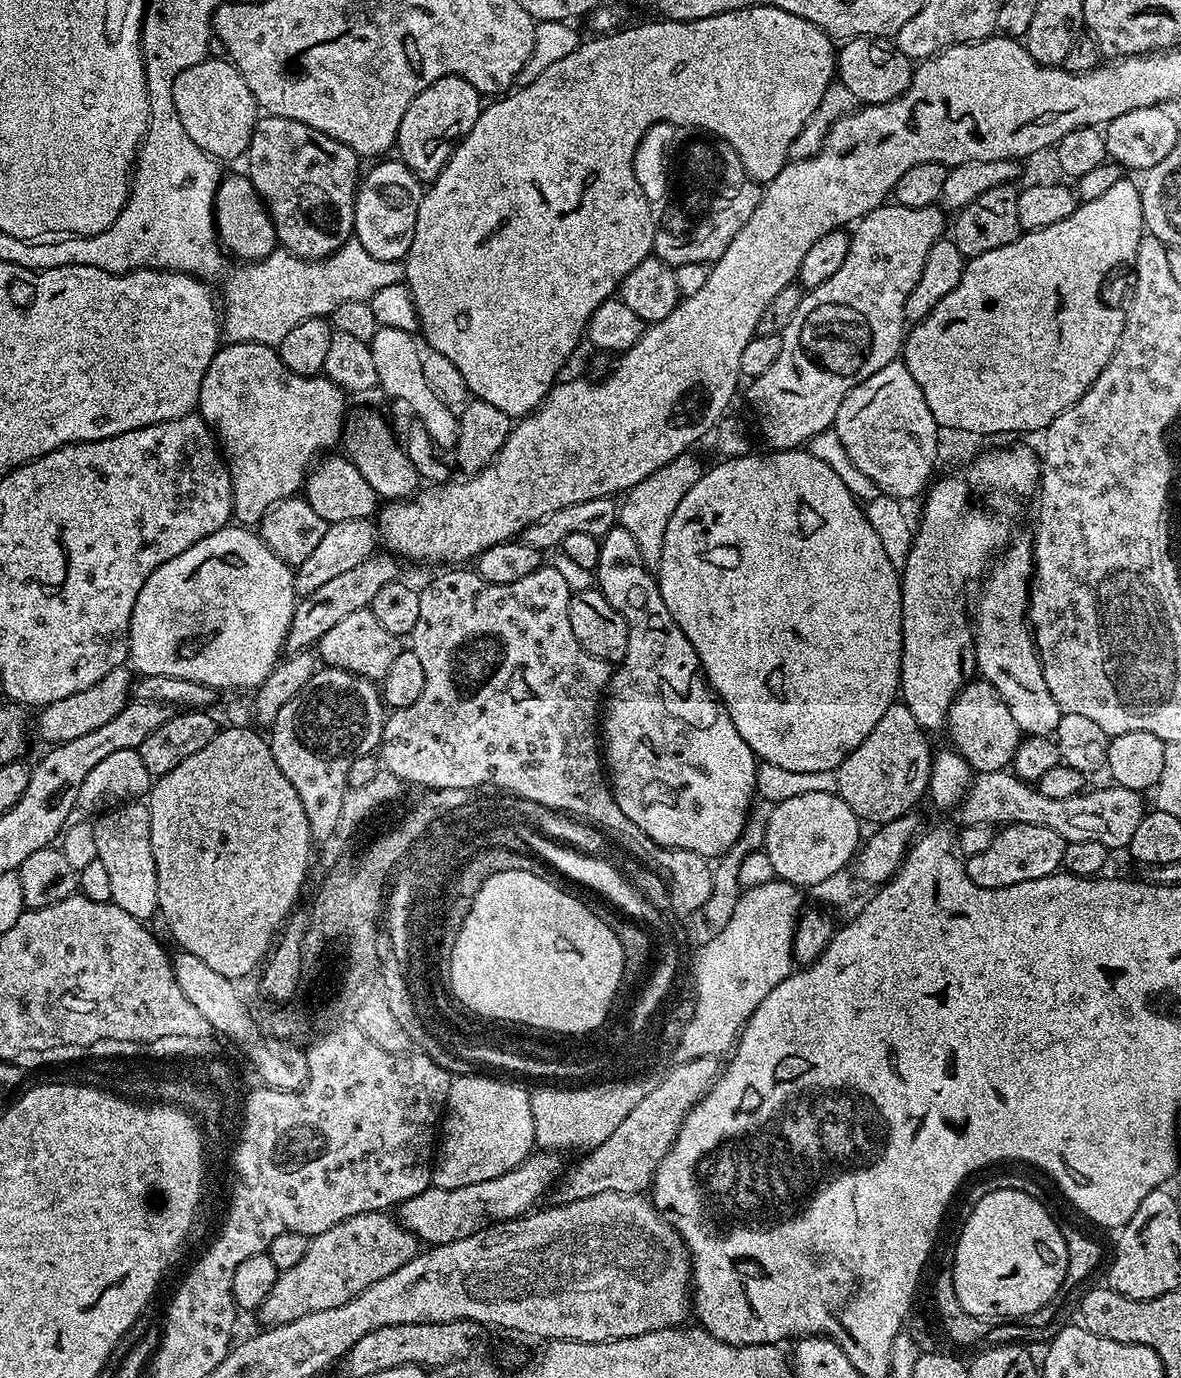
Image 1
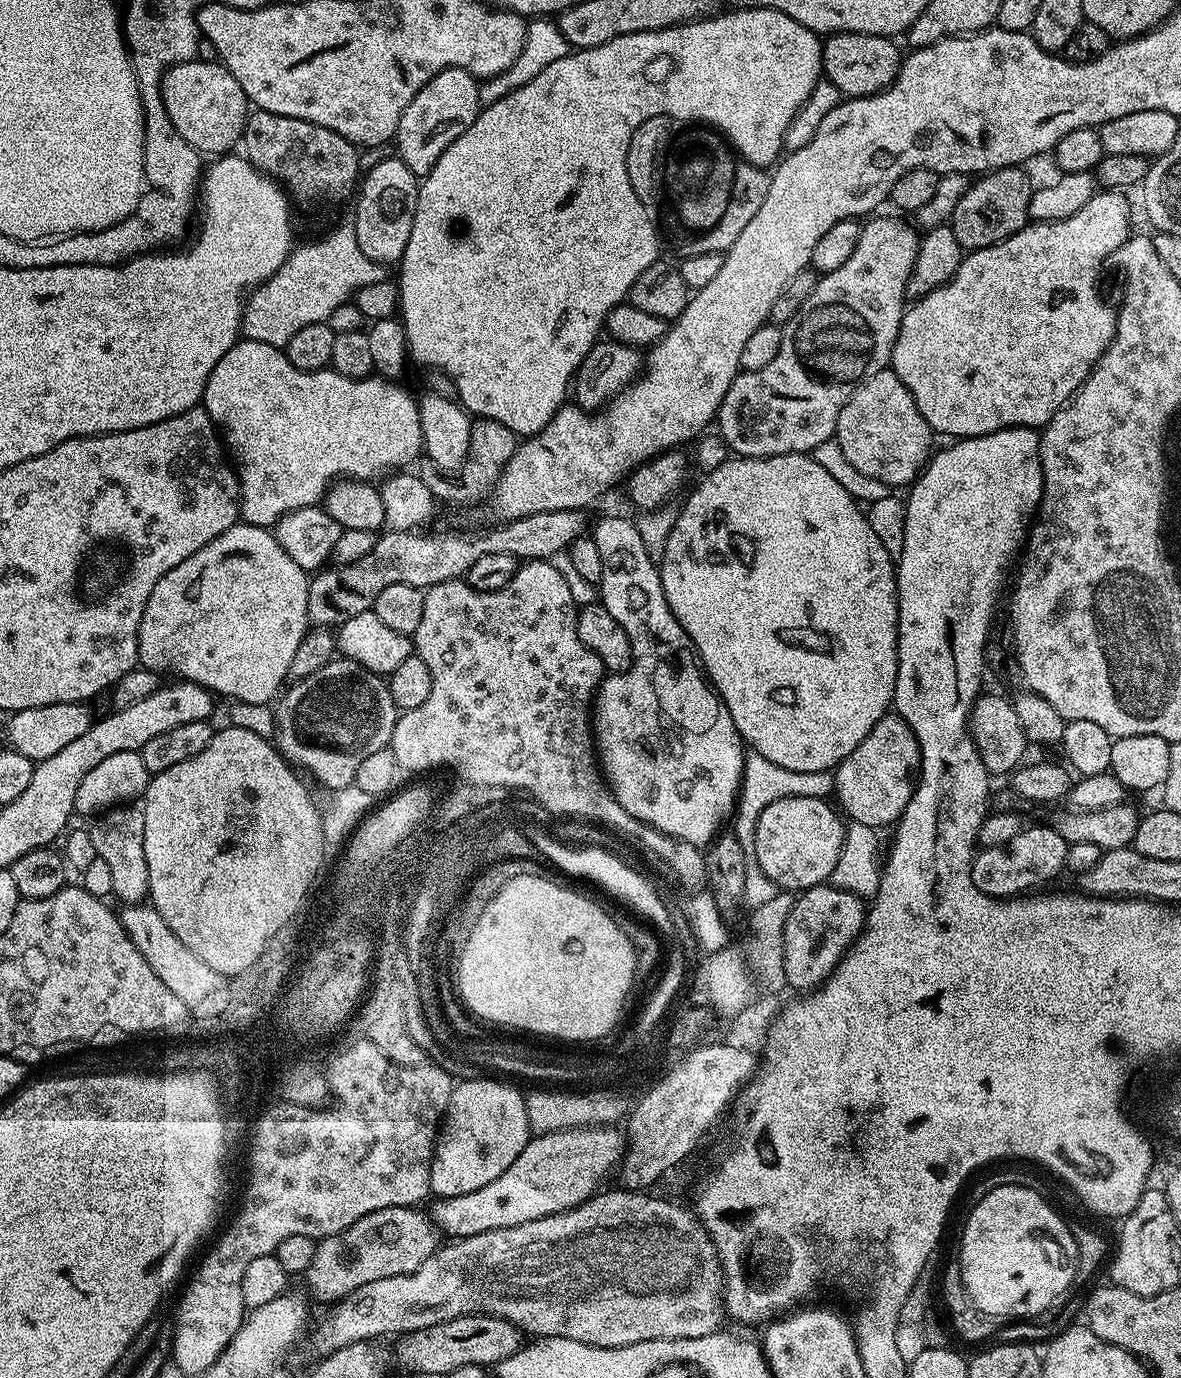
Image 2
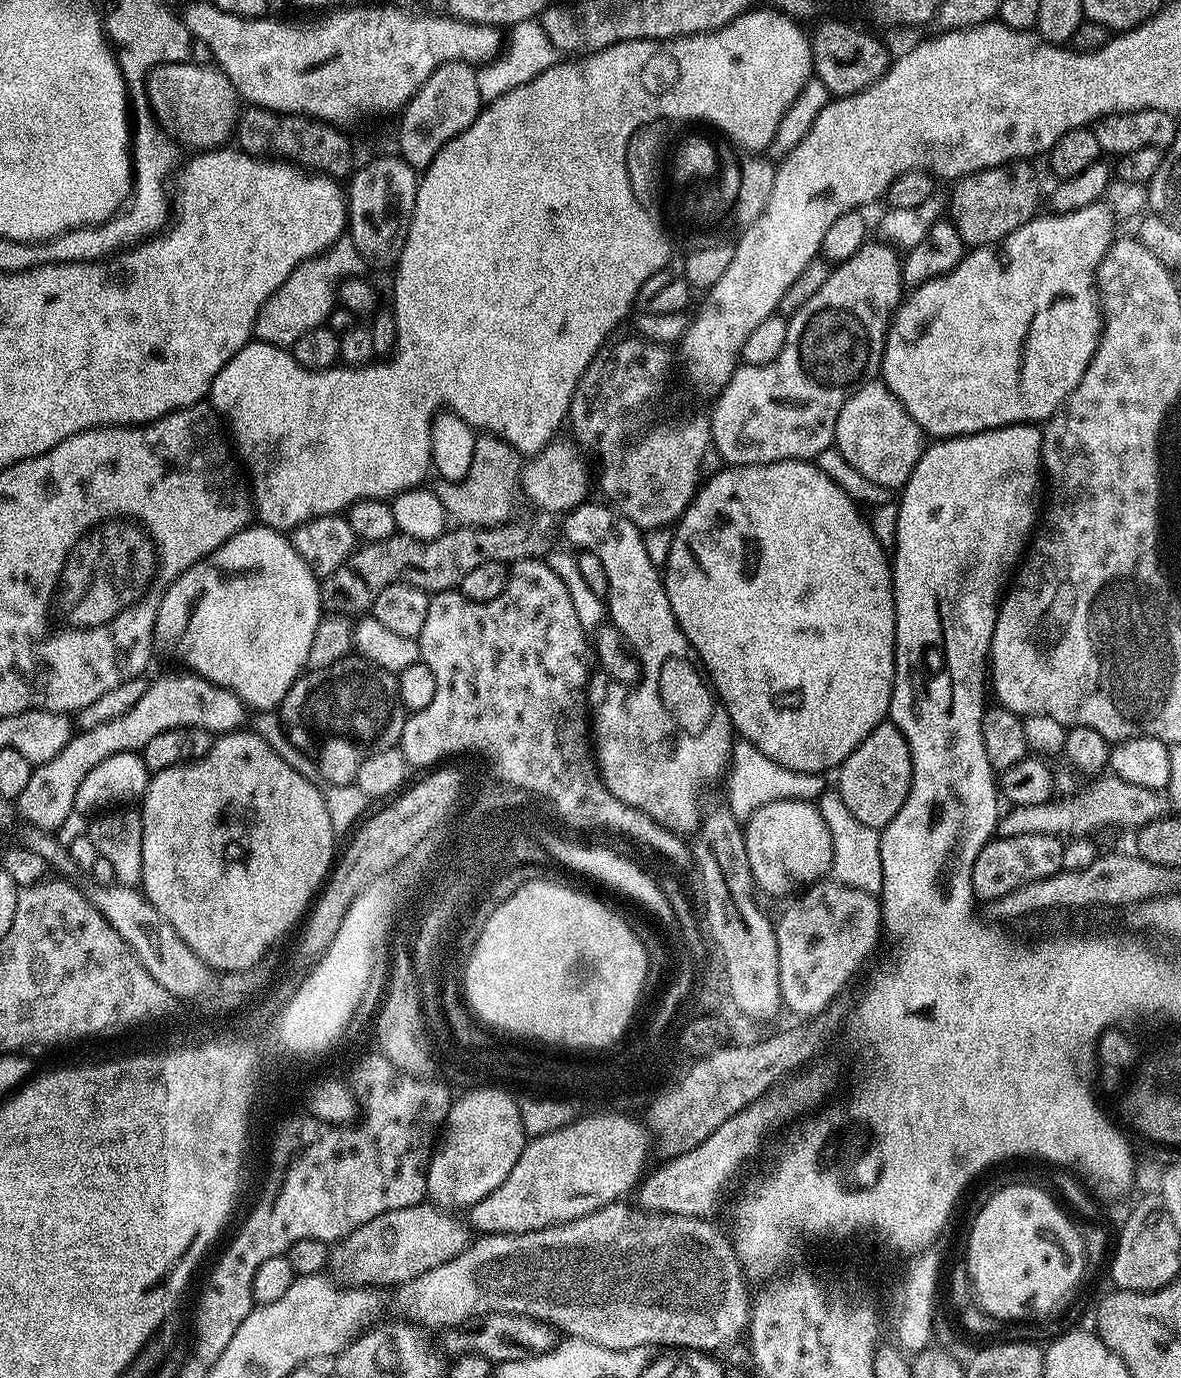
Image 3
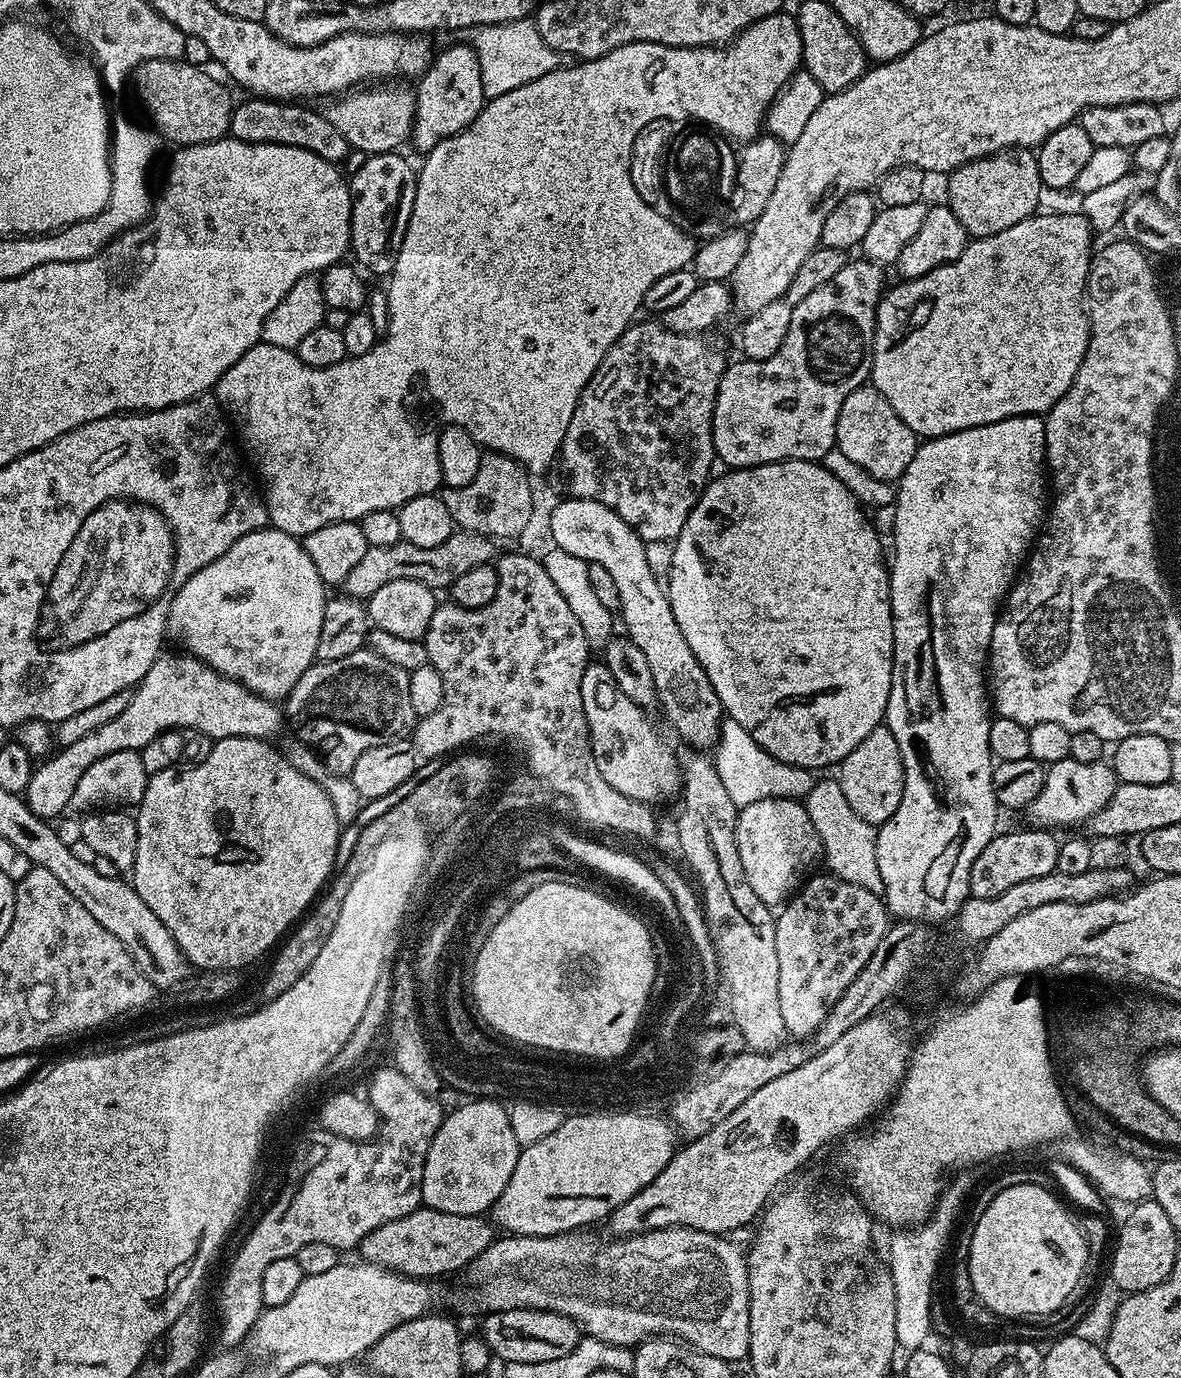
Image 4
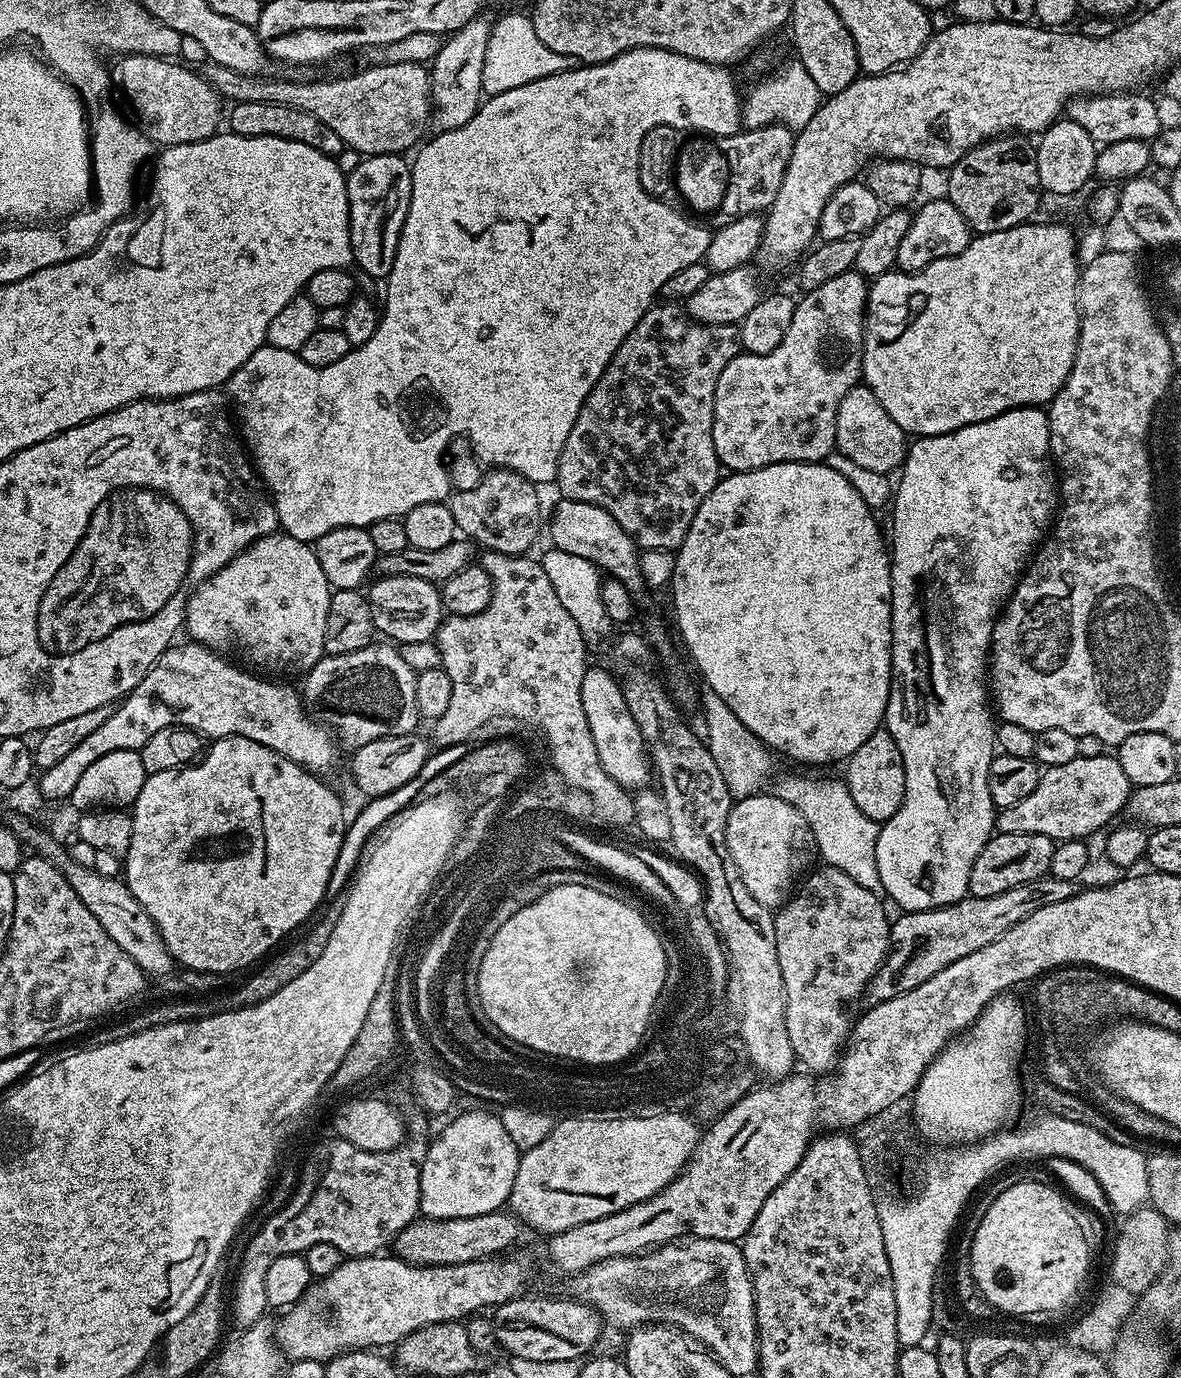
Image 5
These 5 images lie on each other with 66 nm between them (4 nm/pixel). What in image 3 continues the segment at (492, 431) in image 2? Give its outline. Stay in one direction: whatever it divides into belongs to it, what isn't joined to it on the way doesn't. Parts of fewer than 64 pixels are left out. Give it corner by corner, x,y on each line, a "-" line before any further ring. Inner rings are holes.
480,434
476,438
476,449
468,476
459,483
437,479
436,484
432,484
430,489
444,506
447,517
457,525
469,528
497,528
500,524
509,523
513,519
512,510
522,504
523,492
520,488
520,480
523,465
523,455
516,448
510,447
504,437

